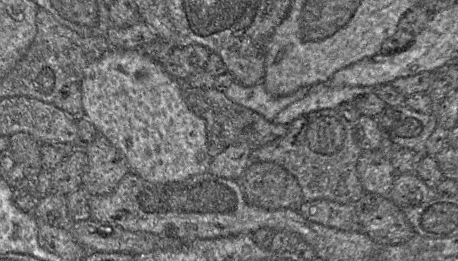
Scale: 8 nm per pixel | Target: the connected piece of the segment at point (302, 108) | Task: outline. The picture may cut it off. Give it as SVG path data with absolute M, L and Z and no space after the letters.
M317 83L309 87L307 94L291 103L274 118L277 124L289 125L300 116L322 109L337 109L344 102L353 102L363 94L375 93L373 86L333 87L329 83Z

